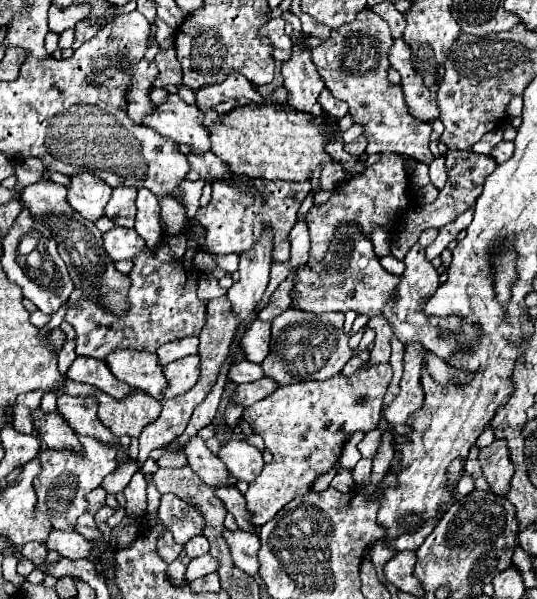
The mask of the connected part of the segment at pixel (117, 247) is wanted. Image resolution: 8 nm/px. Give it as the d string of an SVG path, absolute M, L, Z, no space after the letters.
M113 227L111 231L103 233L103 249L113 259L133 259L137 253L141 253L145 247L145 241L137 235L135 229L127 227Z

